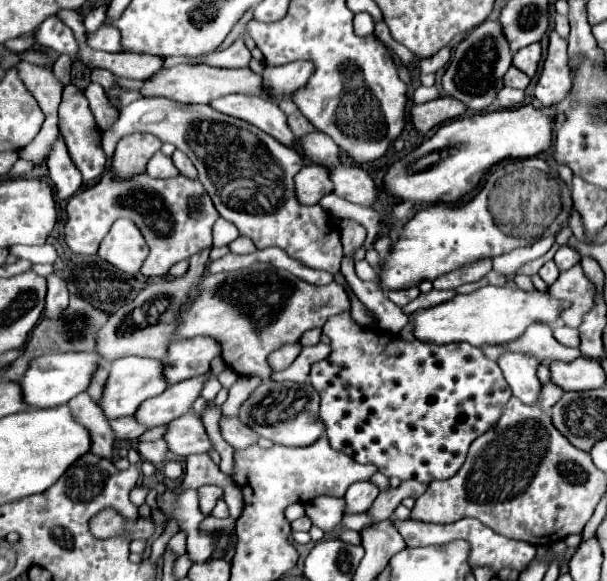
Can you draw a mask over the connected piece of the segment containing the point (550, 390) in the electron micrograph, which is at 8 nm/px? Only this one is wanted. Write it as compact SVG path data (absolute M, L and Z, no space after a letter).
M547 383L547 385L543 385L543 389L541 389L541 395L539 395L539 407L541 409L551 409L561 397L563 397L563 389L557 389L557 385L553 385L553 383Z

